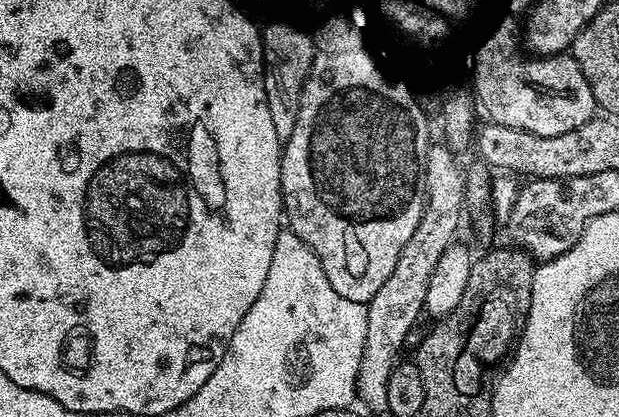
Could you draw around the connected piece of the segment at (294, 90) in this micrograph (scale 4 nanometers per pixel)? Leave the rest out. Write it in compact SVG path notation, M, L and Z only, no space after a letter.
M276 20L273 24L263 25L262 47L264 50L264 90L266 106L269 107L270 119L274 132L281 144L288 142L298 118L300 95L304 83L314 63L314 45L311 35L284 20Z

